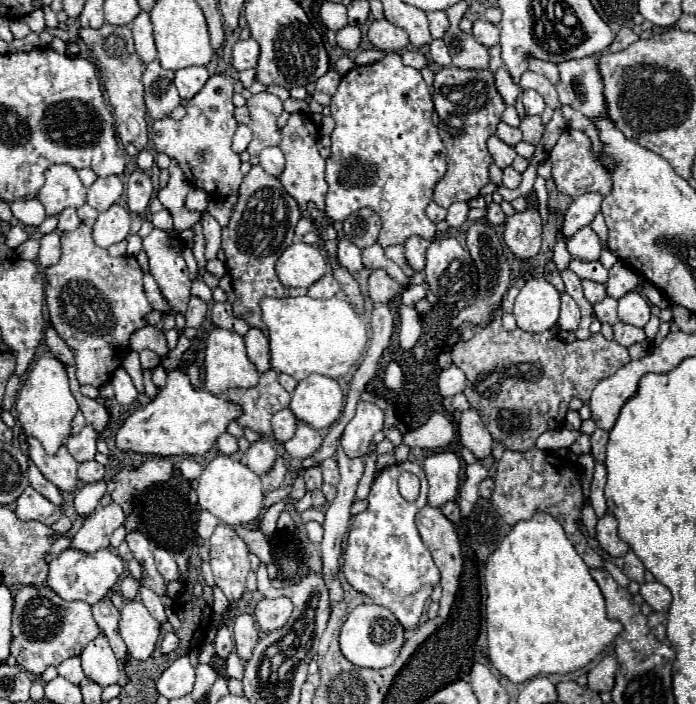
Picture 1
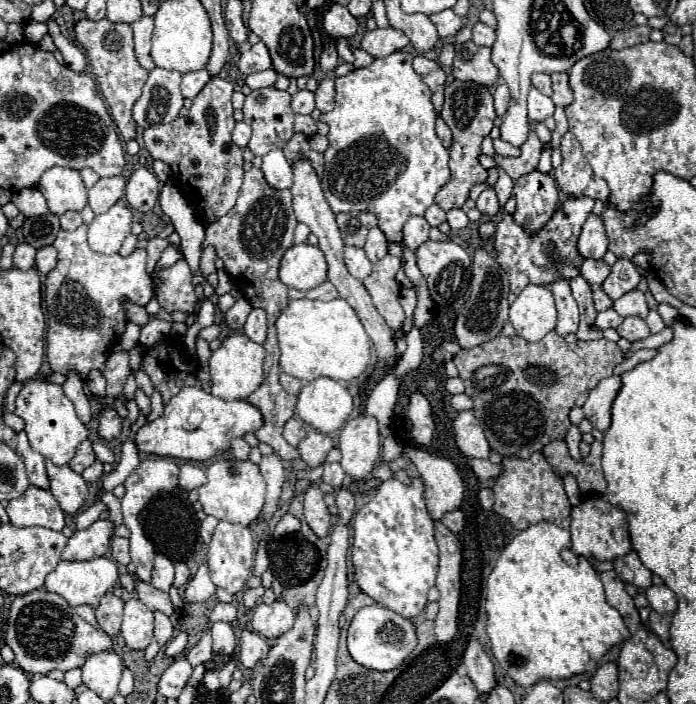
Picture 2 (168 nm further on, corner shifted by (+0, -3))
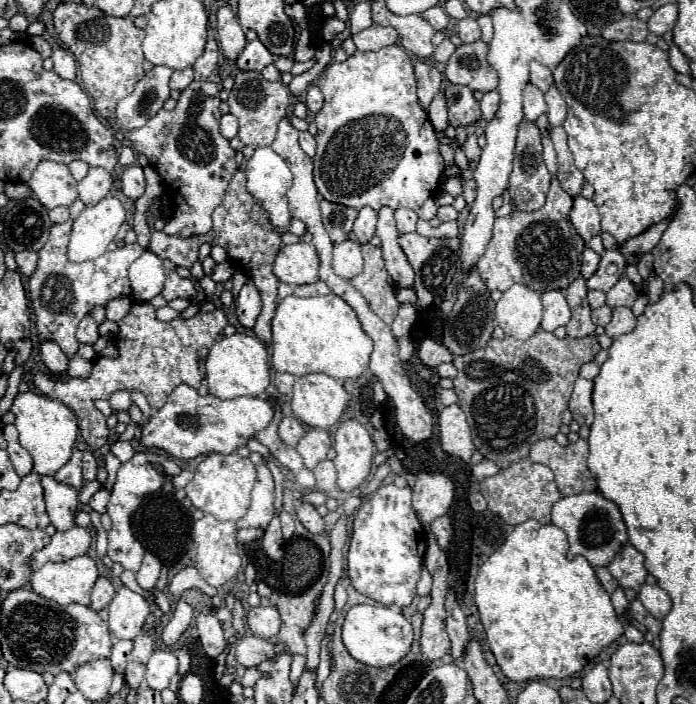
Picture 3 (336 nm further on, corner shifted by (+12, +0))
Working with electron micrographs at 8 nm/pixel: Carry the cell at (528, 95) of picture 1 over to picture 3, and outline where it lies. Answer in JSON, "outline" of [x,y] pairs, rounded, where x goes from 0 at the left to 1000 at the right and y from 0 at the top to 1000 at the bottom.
{"outline":[[[759,119],[753,125],[753,168],[756,170],[770,170],[776,162],[784,162],[787,151],[782,145],[782,134],[776,131],[776,125],[770,125],[767,119]]]}

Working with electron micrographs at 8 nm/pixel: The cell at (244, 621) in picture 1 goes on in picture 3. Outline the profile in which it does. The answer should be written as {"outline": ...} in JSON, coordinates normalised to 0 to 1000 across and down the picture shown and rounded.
{"outline":[[[356,901],[356,903],[348,903],[339,915],[339,938],[353,949],[371,946],[391,932],[394,932],[394,915],[388,909]]]}

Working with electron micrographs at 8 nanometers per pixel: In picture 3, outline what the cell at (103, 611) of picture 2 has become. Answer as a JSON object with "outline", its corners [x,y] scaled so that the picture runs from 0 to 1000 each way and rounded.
{"outline":[[[144,818],[132,835],[132,866],[144,866],[144,864],[152,864],[155,855],[164,849],[164,832],[155,821]]]}

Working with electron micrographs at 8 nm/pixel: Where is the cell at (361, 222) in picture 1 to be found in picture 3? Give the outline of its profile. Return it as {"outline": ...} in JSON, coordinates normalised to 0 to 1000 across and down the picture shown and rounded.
{"outline":[[[460,281],[460,298],[463,298],[466,324],[474,332],[474,341],[480,347],[497,341],[503,327],[506,327],[506,318],[509,318],[509,313],[514,307],[514,298],[491,293],[491,290],[477,290],[477,287],[466,284],[466,281]]]}

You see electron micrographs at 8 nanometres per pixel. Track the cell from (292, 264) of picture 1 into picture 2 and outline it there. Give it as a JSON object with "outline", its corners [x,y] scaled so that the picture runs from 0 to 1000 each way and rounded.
{"outline":[[[443,345],[417,351],[402,371],[402,399],[428,413],[445,413],[468,399],[466,359]]]}

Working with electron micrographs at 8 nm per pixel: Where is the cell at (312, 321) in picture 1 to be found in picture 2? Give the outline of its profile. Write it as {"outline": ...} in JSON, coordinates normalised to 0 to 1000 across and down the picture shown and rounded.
{"outline":[[[489,422],[477,428],[417,428],[397,453],[397,473],[402,484],[402,521],[431,541],[451,541],[454,536],[506,541],[526,527],[532,513],[532,479],[511,442]]]}

